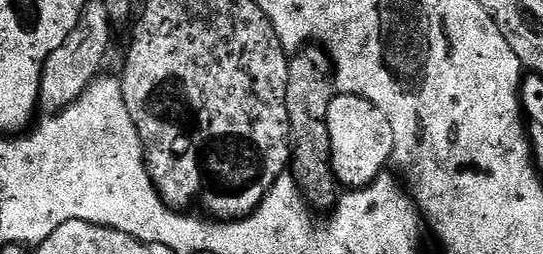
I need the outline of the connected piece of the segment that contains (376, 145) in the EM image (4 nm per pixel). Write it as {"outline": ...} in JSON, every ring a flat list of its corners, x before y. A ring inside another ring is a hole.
{"outline":[[339,93,329,103,327,122,331,140,331,162,340,186,353,190,372,185,395,155,393,127,389,127,389,119,385,119,385,115,381,115,381,111,377,111,377,107,369,103,369,99]]}

